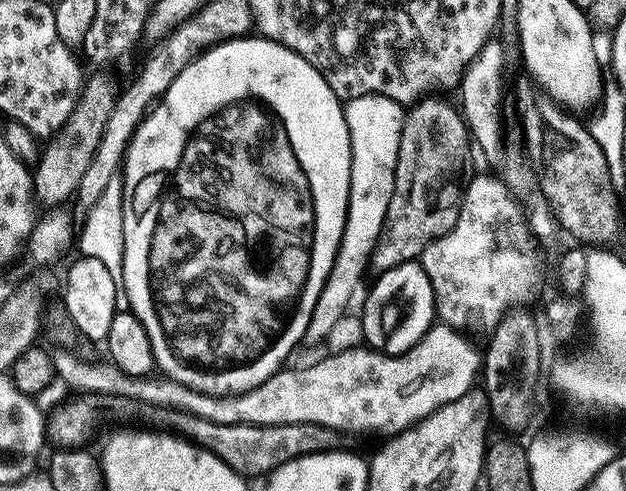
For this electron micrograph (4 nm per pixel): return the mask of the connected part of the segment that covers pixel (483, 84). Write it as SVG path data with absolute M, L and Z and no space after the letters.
M489 38L478 50L475 58L468 63L464 76L460 79L458 107L463 115L465 124L475 147L493 164L495 175L508 188L508 193L516 200L530 221L530 228L537 237L544 236L554 228L554 217L548 202L540 189L540 180L523 149L516 146L511 148L504 141L504 120L500 117L500 107L504 104L504 64L506 57L504 47L499 39Z

